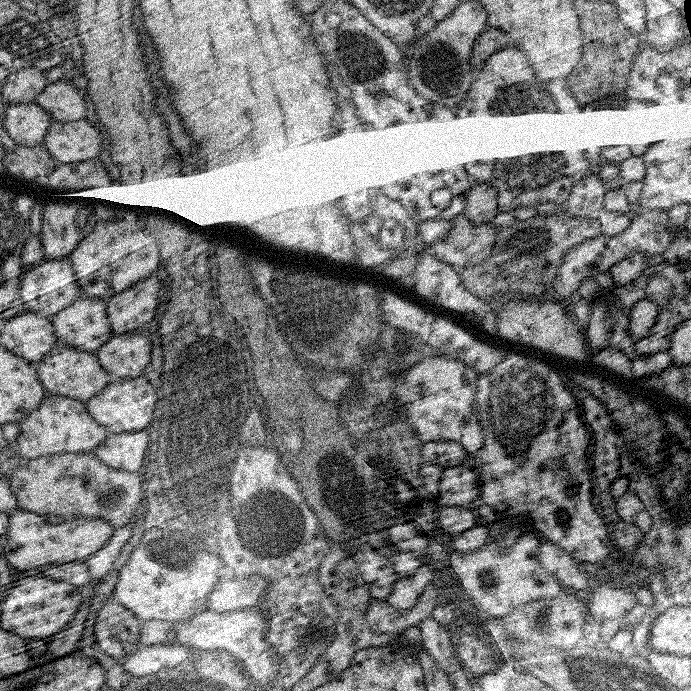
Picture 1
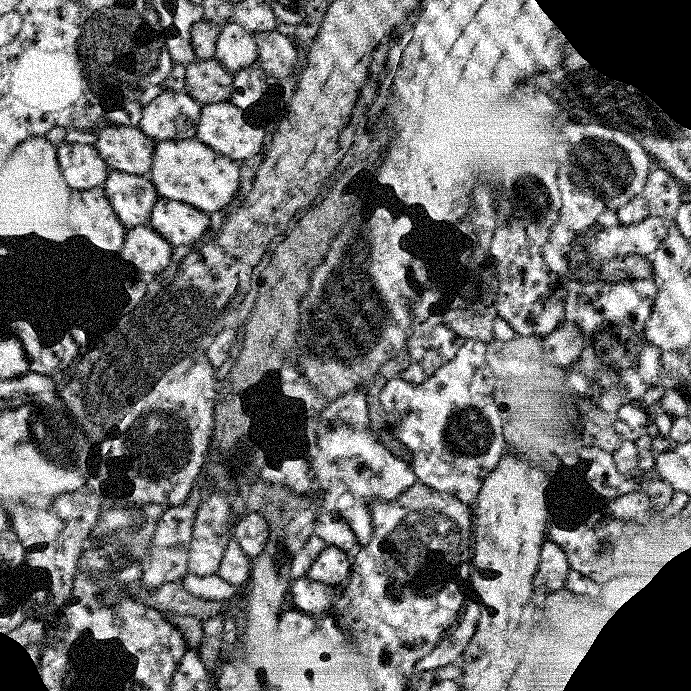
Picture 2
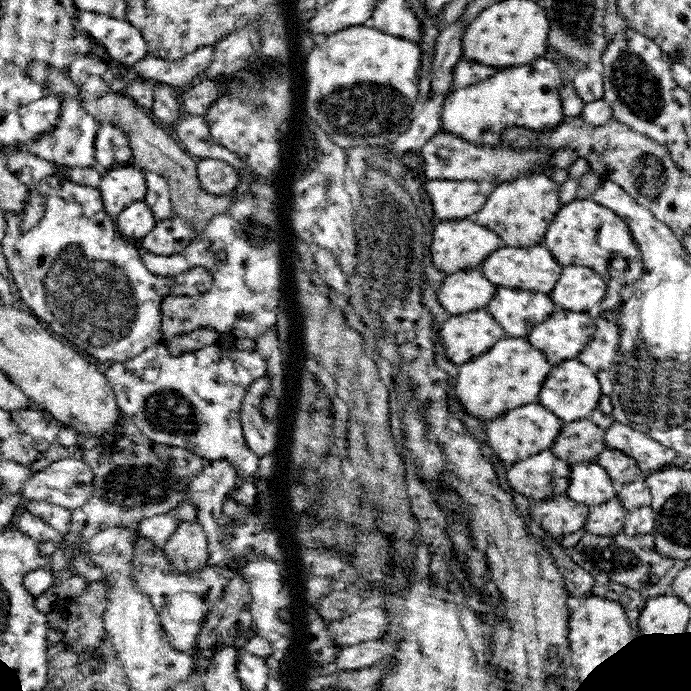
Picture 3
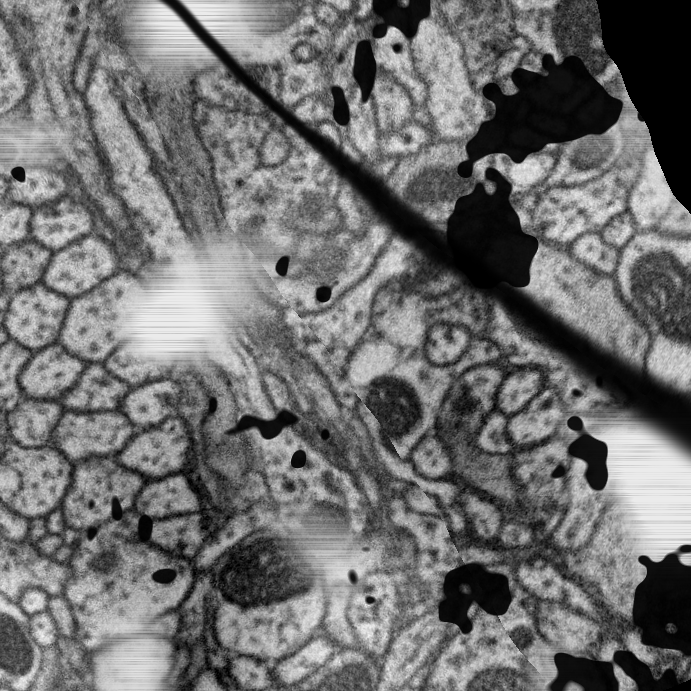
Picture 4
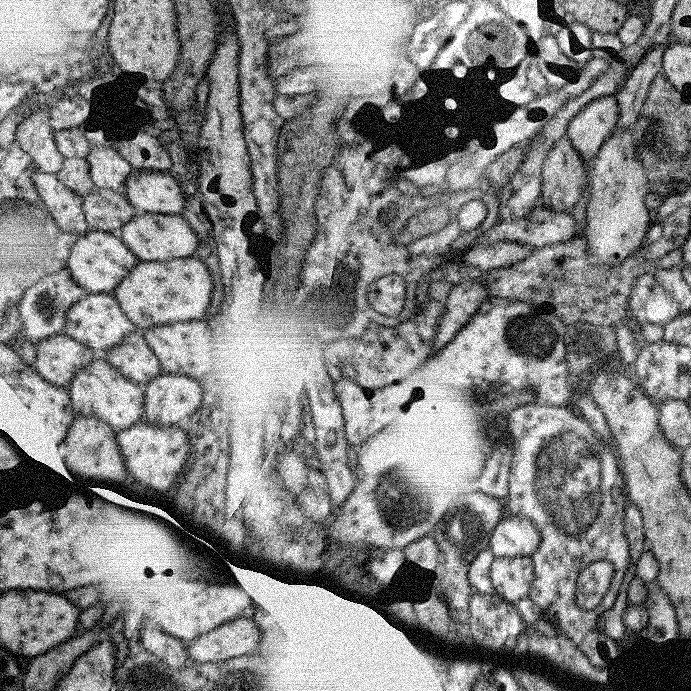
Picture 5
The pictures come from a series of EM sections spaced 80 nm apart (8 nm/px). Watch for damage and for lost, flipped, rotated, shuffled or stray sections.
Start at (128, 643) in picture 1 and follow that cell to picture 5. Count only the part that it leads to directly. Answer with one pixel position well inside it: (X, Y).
(152, 638)

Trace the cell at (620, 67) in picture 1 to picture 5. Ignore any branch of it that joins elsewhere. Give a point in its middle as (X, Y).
(671, 131)

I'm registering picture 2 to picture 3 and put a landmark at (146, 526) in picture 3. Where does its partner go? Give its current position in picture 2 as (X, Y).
(577, 379)

